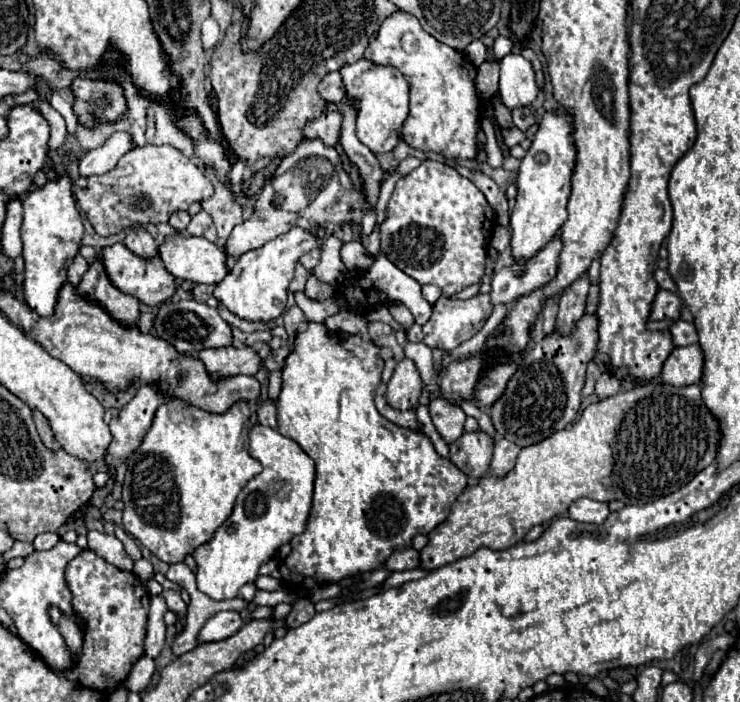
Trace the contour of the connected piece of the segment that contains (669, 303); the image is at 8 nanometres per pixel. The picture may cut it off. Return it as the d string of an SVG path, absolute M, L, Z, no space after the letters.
M657 290L649 320L675 320L679 318L679 308L681 308L681 298L669 290Z

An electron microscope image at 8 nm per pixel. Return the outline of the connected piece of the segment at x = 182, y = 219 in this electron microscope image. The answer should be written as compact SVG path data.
M179 210L179 212L175 212L175 214L169 218L169 224L171 224L175 230L181 232L181 230L187 228L189 220L191 220L191 216L189 216L185 210Z

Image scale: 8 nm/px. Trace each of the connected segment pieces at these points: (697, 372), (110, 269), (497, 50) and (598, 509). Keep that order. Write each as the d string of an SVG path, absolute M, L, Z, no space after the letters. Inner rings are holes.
M691 344L685 348L673 348L667 360L663 362L661 374L651 382L689 386L689 384L699 384L701 372L703 372L703 352L699 344Z
M111 244L105 246L99 252L99 258L105 266L107 278L111 280L113 286L117 286L121 292L135 296L137 300L141 300L143 304L149 306L159 306L163 300L171 298L175 292L175 278L163 268L163 262L159 260L159 256L155 256L155 260L139 260L139 256L135 256L133 252L129 252L125 248L125 244Z
M497 36L495 38L493 52L497 60L499 60L499 56L505 56L507 52L511 52L511 48L513 48L513 42L509 38L505 38L505 36Z
M579 498L569 506L569 518L577 522L591 522L591 524L603 524L603 520L609 516L607 504L599 504L589 498Z

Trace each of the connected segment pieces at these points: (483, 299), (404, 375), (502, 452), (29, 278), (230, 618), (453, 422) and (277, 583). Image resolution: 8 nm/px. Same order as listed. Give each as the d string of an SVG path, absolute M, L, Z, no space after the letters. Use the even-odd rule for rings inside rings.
M489 294L483 296L473 296L469 300L449 300L447 296L441 296L435 304L433 304L433 314L427 320L427 324L423 324L423 342L431 348L439 348L439 350L453 350L455 346L459 346L463 340L471 338L477 328L489 318L489 314L493 312L493 304L489 300Z
M405 358L397 364L393 378L387 384L385 398L395 410L411 410L423 392L423 382L413 360Z
M505 438L497 440L493 460L491 460L491 474L505 476L515 466L517 454L519 454L519 446L515 442L509 442Z
M61 176L57 182L47 182L43 188L29 192L23 200L23 296L25 304L35 310L39 316L51 316L55 312L57 294L67 282L67 270L73 264L73 258L79 252L83 238L83 220L75 208L71 196L71 182L67 176Z
M233 610L219 612L205 622L205 626L199 632L199 642L225 640L233 636L241 626L243 626L243 618L239 616L239 612L233 612Z
M433 398L429 402L429 412L431 412L431 420L433 420L437 432L443 436L443 440L447 444L451 444L451 440L457 440L463 434L465 412L451 400Z
M259 576L255 581L255 585L259 590L276 591L282 587L281 581L271 576Z

